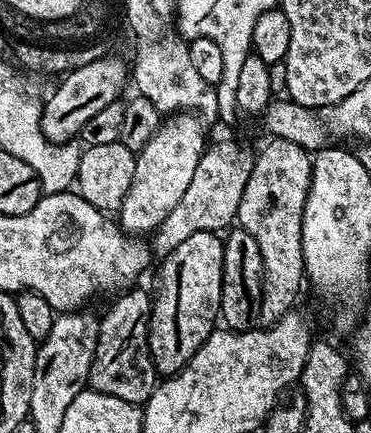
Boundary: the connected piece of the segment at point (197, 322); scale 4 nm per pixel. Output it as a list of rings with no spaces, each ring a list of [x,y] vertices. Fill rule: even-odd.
[[[202,232],[185,238],[173,254],[162,257],[149,322],[149,350],[160,377],[177,375],[216,331],[220,319],[223,245],[222,235]]]

